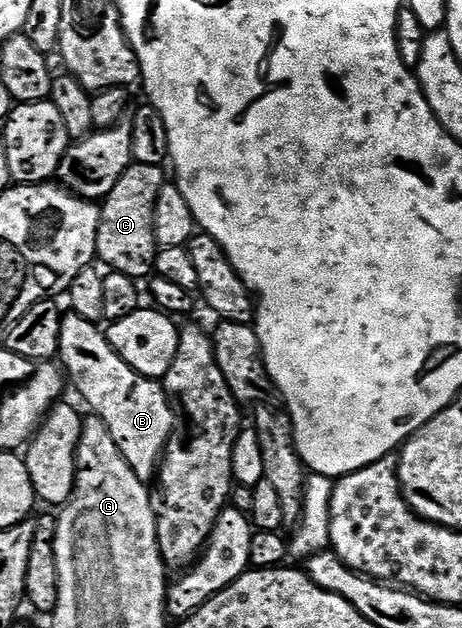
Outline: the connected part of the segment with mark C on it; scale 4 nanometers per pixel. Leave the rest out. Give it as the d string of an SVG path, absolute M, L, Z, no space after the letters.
M134 163L114 183L114 191L100 205L100 222L96 240L96 256L108 264L109 270L133 279L153 276L158 246L154 233L154 207L166 183L165 170L150 163Z

